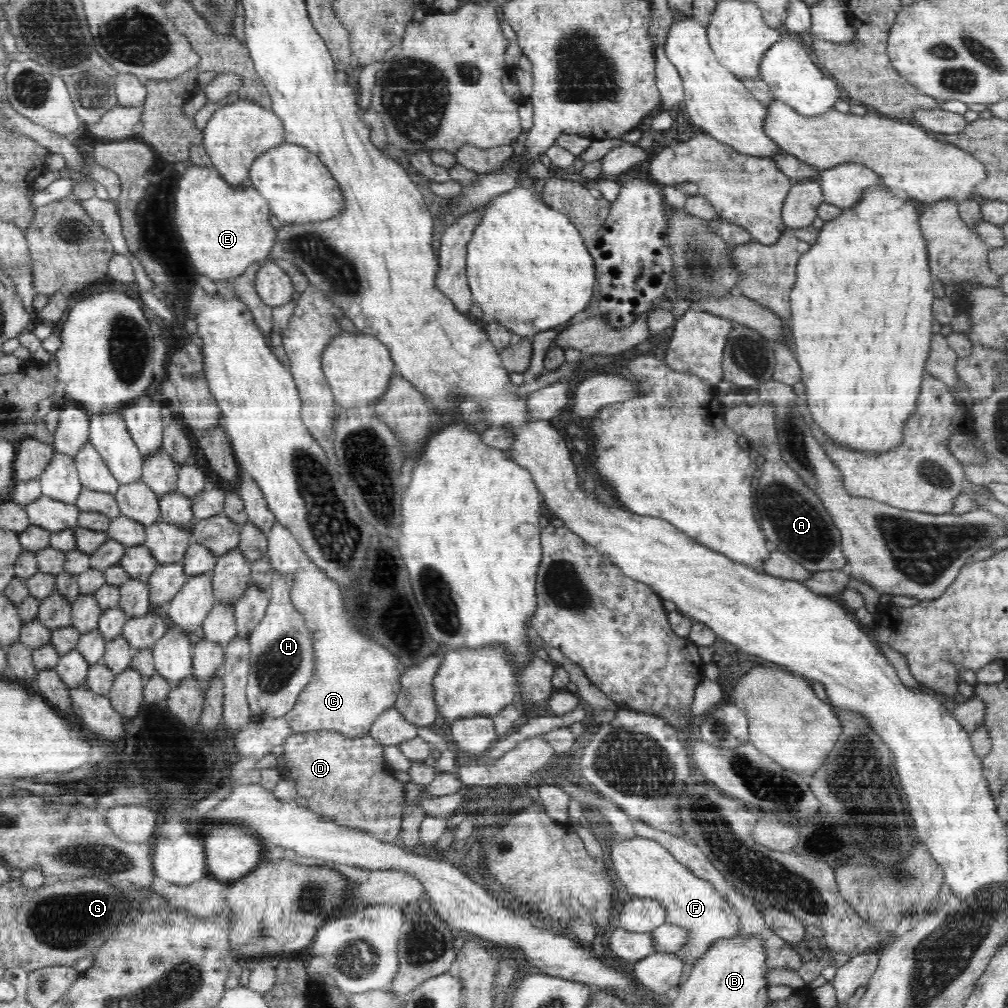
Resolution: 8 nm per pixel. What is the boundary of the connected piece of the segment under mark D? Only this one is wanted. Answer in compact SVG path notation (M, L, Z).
M314 731L294 733L284 740L286 768L278 768L280 776L296 783L298 796L294 802L298 806L308 806L308 811L320 814L324 821L336 820L335 826L354 827L362 834L370 834L378 842L391 843L402 830L402 806L404 800L404 782L392 778L394 769L386 766L382 758L382 743L370 734L351 739L338 731Z

